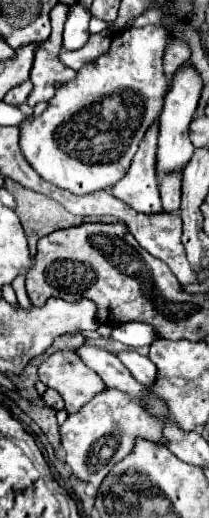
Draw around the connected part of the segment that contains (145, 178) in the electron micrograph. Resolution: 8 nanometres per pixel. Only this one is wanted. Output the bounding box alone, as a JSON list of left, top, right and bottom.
[110,118,162,214]

